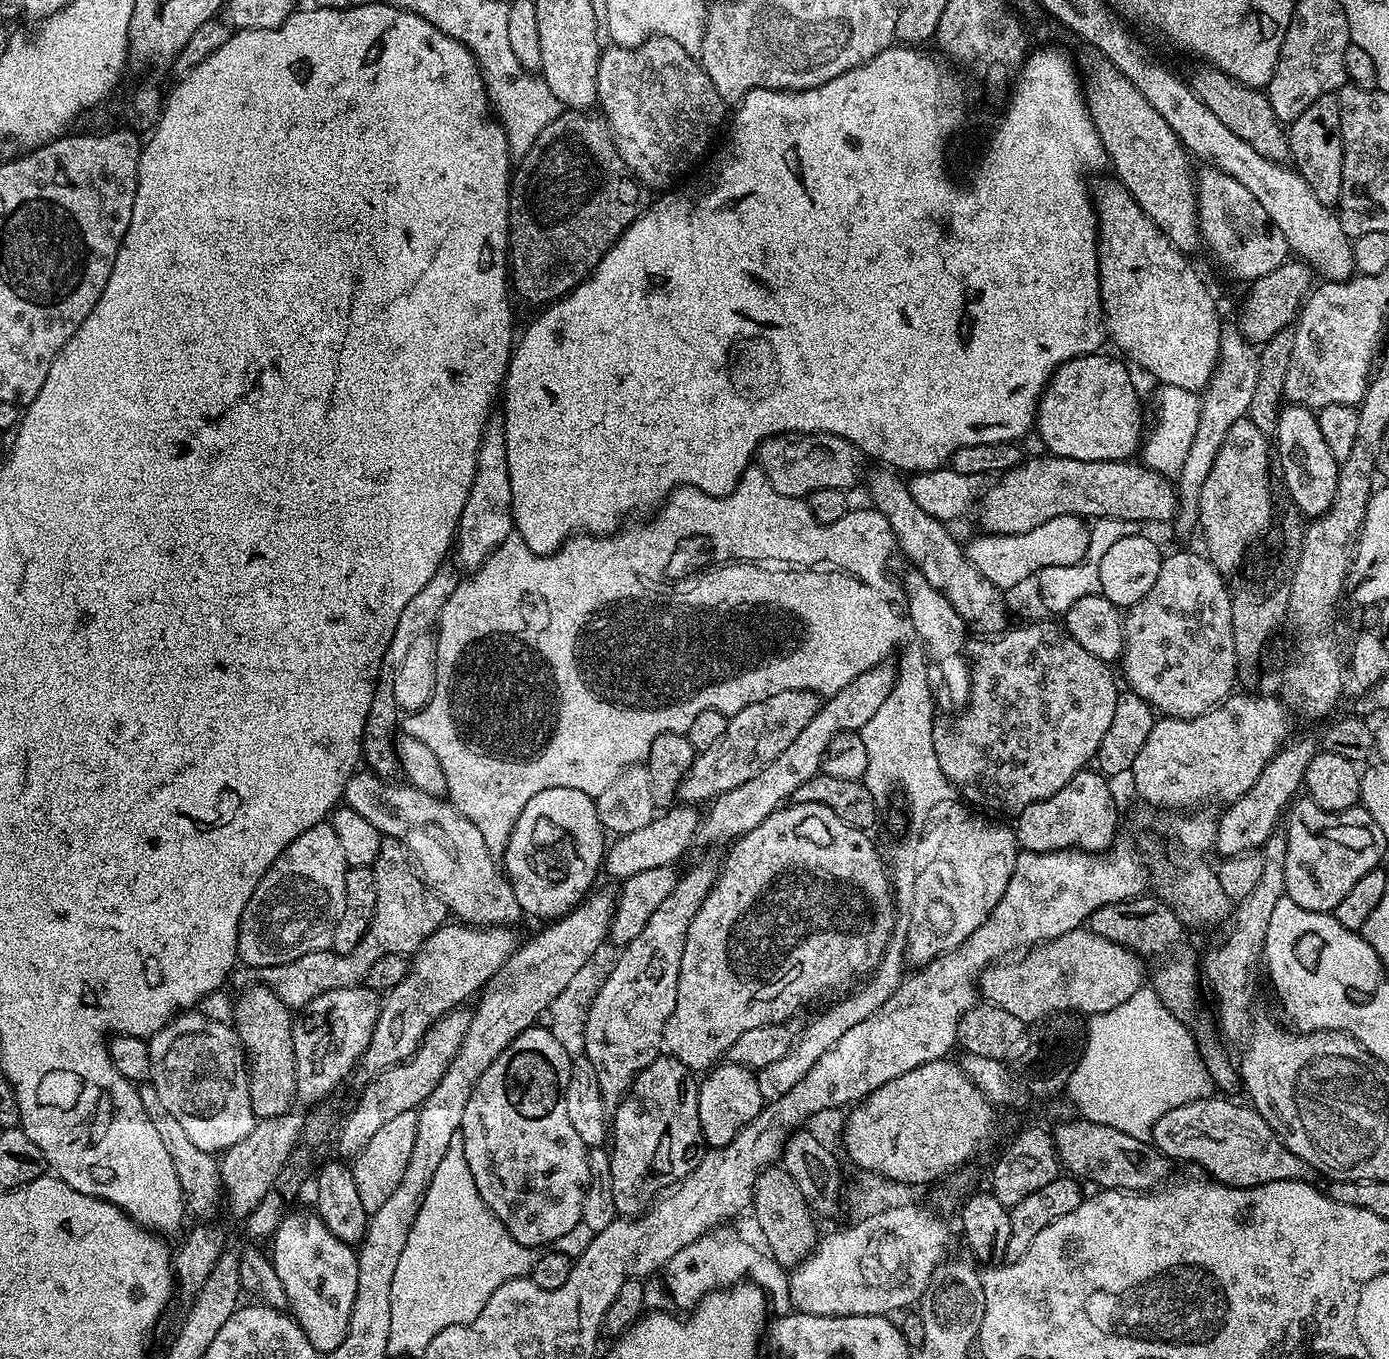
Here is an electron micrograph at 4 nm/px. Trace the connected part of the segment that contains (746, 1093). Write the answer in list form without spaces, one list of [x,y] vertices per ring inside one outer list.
[[[724,1062],[713,1067],[703,1077],[705,1080],[699,1081],[698,1122],[703,1143],[708,1144],[709,1149],[726,1146],[764,1108],[766,1097],[756,1076],[757,1073],[751,1068]]]

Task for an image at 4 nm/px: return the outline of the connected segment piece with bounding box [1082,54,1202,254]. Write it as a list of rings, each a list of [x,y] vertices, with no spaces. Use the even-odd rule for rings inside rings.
[[[1093,55],[1092,65],[1082,72],[1082,91],[1084,94],[1084,105],[1088,107],[1090,118],[1094,122],[1094,130],[1098,134],[1101,146],[1104,147],[1104,155],[1107,163],[1112,163],[1115,175],[1121,184],[1128,189],[1132,197],[1142,206],[1142,210],[1150,219],[1156,223],[1158,230],[1174,242],[1174,246],[1185,254],[1192,254],[1196,247],[1201,247],[1202,237],[1200,235],[1200,219],[1198,218],[1198,206],[1196,205],[1196,176],[1190,153],[1180,139],[1170,130],[1166,118],[1146,102],[1146,98],[1122,74],[1103,56]]]

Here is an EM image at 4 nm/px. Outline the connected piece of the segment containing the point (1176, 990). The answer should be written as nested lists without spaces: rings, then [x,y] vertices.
[[[1141,894],[1131,900],[1121,900],[1118,904],[1104,904],[1098,910],[1094,910],[1094,914],[1089,916],[1086,924],[1087,927],[1094,934],[1098,934],[1102,938],[1106,938],[1110,942],[1114,942],[1118,946],[1130,949],[1141,958],[1149,958],[1148,956],[1168,956],[1156,969],[1151,969],[1150,972],[1150,987],[1158,994],[1158,998],[1166,1006],[1166,1010],[1170,1010],[1170,1014],[1174,1014],[1174,1018],[1186,1025],[1189,1032],[1196,1038],[1196,1048],[1200,1051],[1200,1057],[1204,1063],[1204,1068],[1208,1072],[1208,1076],[1212,1079],[1213,1085],[1217,1089],[1221,1088],[1221,1093],[1232,1094],[1238,1088],[1238,1070],[1234,1065],[1234,1060],[1228,1057],[1228,1052],[1225,1041],[1222,1039],[1217,1025],[1214,1023],[1213,1017],[1206,1009],[1200,1005],[1200,984],[1202,988],[1202,972],[1196,964],[1188,956],[1172,956],[1176,952],[1176,947],[1180,944],[1180,939],[1183,938],[1186,932],[1185,925],[1181,924],[1180,919],[1176,916],[1176,912],[1168,904],[1165,904],[1163,899],[1157,898],[1156,900],[1149,894]]]

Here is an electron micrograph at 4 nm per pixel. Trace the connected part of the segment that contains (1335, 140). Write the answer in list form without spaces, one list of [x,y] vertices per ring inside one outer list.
[[[1329,94],[1310,102],[1287,129],[1291,163],[1300,177],[1314,190],[1318,202],[1329,206],[1340,203],[1342,194],[1343,142],[1339,126],[1339,98]]]

